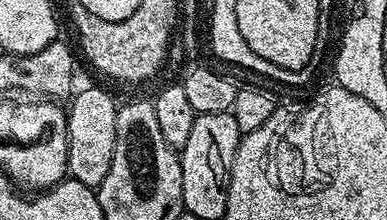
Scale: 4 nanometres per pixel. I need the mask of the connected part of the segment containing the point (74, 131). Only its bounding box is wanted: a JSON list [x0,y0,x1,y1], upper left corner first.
[67,88,119,190]

